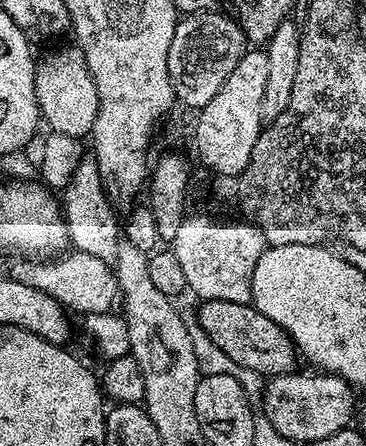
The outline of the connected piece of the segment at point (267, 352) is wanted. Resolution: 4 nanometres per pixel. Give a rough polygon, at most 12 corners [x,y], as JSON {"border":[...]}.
{"border":[[201,300],[202,331],[268,379],[297,368],[296,342],[255,305]]}

